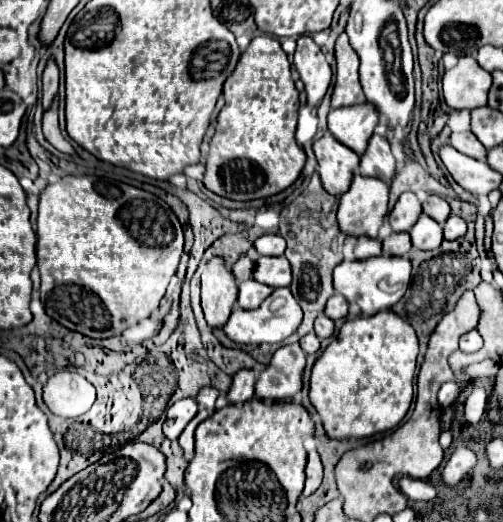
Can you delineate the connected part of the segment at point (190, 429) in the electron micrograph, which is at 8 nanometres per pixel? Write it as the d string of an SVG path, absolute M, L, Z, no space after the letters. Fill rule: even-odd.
M201 411L201 413L199 413L199 415L197 415L197 417L195 417L187 427L185 427L185 431L183 431L183 433L181 433L181 437L179 437L179 445L185 449L185 457L187 457L189 461L191 461L195 455L195 429L197 428L197 425L205 419L205 415L207 415L207 413L203 413L203 411ZM189 449L193 449L193 451L191 451L191 455L189 455Z

